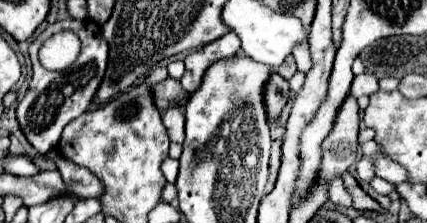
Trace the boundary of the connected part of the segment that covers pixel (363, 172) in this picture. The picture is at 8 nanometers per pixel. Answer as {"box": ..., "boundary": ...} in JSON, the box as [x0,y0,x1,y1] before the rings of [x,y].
{"box":[356,157,374,183],"boundary":[[[362,157],[360,161],[357,162],[356,171],[358,177],[363,181],[370,183],[374,179],[374,164],[372,160],[367,157]]]}

